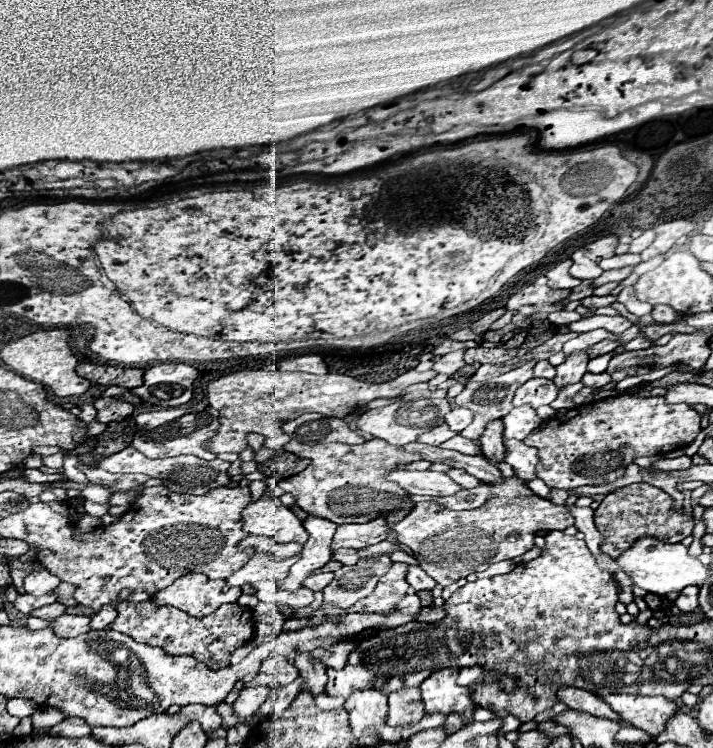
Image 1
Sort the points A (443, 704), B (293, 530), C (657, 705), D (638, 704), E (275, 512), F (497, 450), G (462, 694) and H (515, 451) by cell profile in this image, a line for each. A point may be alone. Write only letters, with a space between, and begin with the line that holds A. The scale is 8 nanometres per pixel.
A G
B E
C D
F
H

